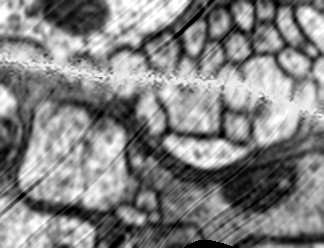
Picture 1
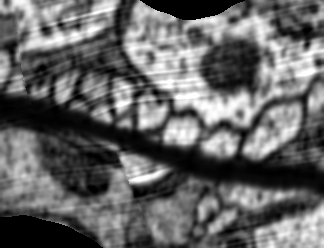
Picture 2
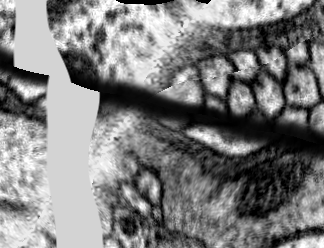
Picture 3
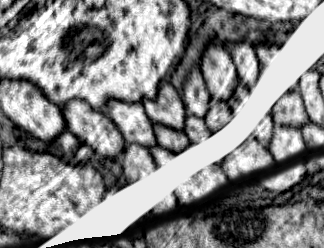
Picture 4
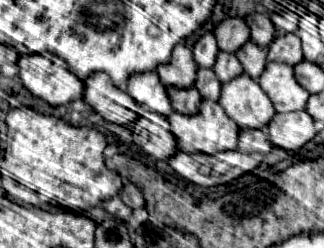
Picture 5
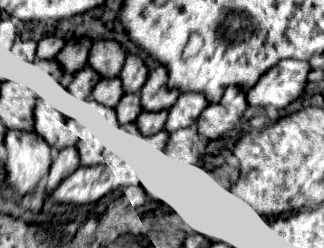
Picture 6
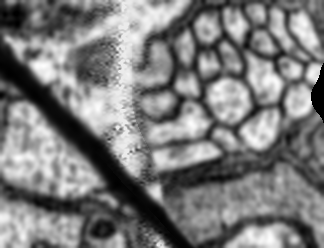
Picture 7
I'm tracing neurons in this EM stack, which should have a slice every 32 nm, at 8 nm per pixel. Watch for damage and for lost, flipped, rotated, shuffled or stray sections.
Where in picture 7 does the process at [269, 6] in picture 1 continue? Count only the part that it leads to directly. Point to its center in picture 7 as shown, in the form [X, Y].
[258, 14]

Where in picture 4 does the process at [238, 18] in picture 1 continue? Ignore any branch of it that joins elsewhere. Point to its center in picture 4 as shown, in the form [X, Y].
[245, 58]

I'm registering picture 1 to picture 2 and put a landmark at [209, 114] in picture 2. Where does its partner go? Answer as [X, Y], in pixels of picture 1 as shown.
[102, 50]

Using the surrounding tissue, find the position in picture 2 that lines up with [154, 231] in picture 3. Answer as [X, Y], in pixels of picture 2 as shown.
[206, 244]

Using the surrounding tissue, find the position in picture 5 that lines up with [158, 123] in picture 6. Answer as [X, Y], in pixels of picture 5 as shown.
[182, 105]

